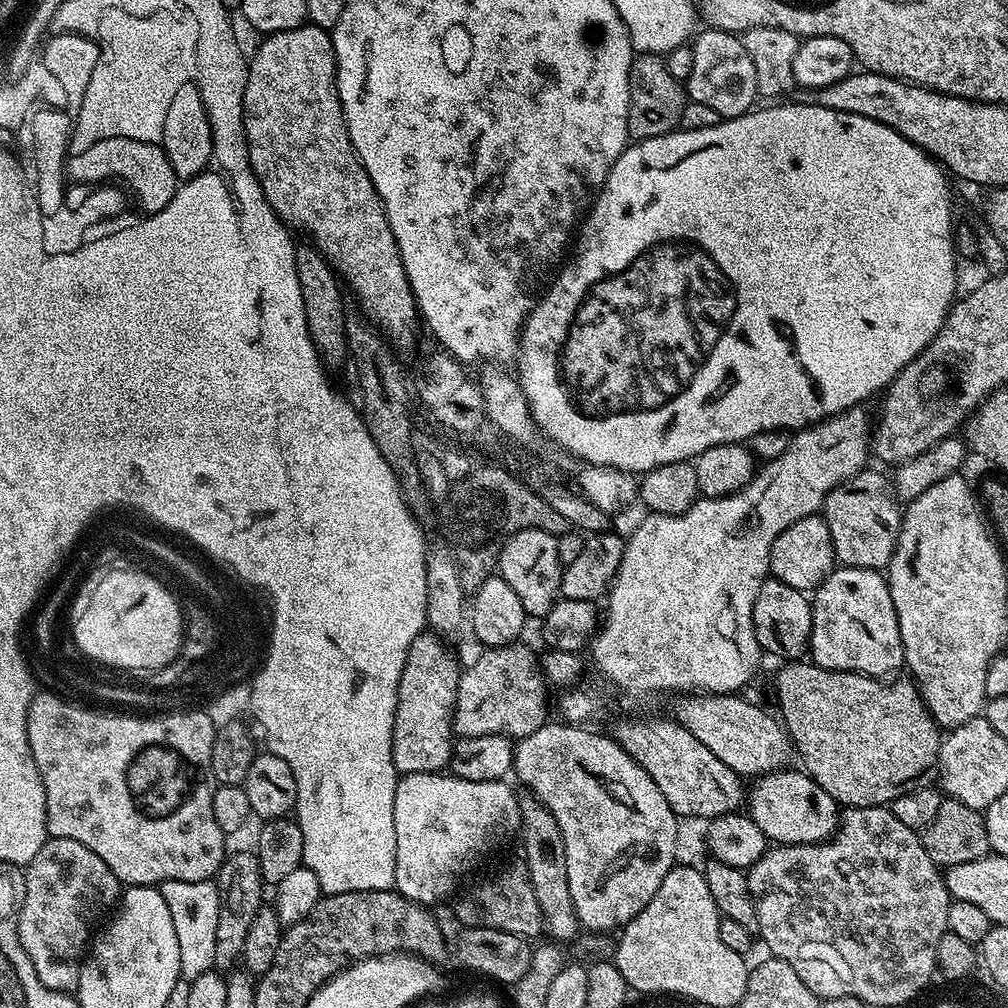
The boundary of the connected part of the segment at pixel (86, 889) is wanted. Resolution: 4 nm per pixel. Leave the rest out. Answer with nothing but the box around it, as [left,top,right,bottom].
[18,838,120,993]

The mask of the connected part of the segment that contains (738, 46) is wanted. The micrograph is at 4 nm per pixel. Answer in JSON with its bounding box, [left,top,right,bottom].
[686,30,758,118]

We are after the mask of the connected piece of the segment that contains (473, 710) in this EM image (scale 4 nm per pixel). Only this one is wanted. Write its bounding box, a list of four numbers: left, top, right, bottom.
[452,642,549,738]

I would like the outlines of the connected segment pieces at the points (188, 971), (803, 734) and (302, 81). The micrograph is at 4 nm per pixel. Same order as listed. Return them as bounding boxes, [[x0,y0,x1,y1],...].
[[159,880,220,981],[776,662,942,808],[244,22,422,350]]

